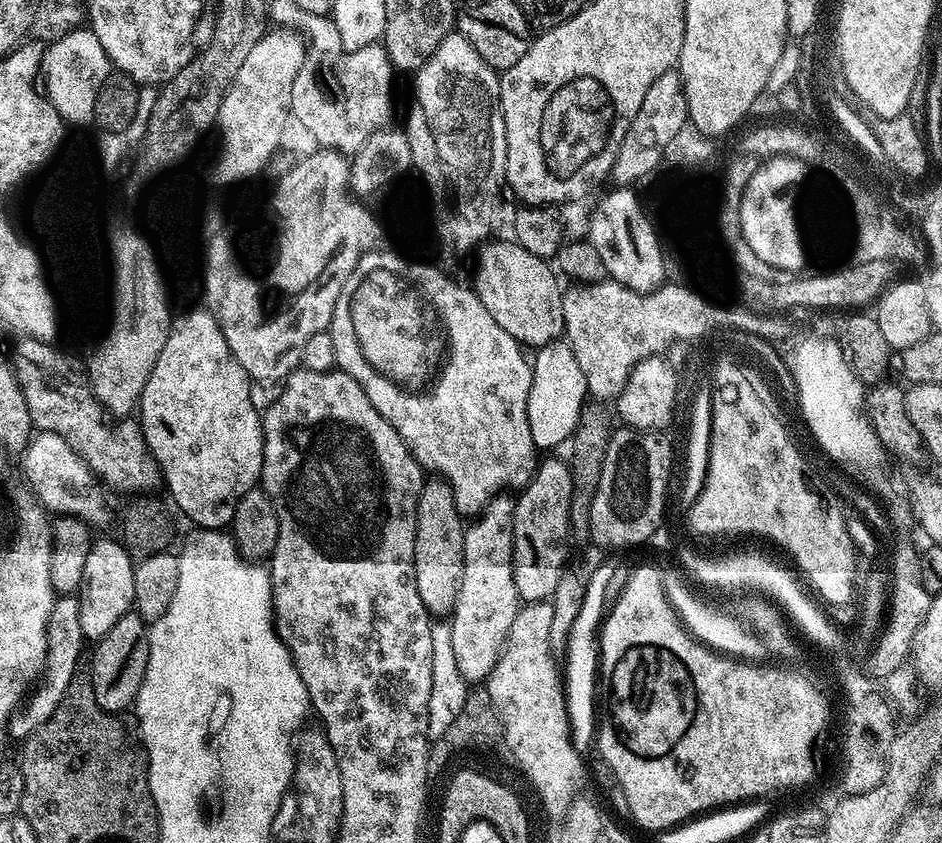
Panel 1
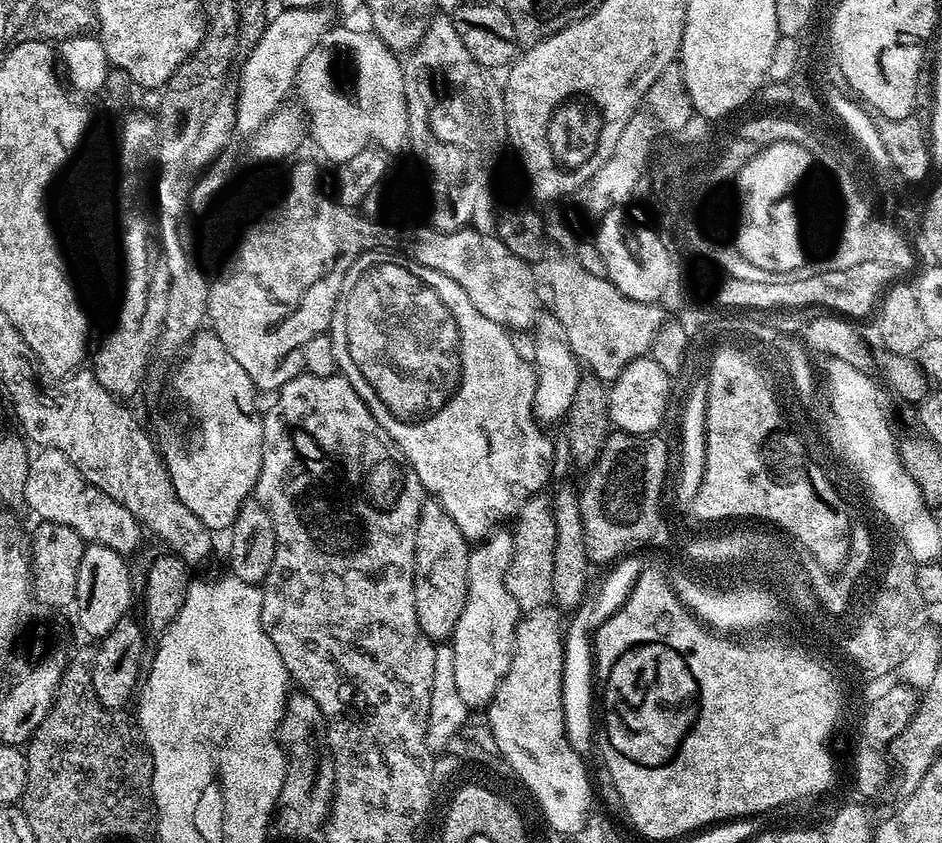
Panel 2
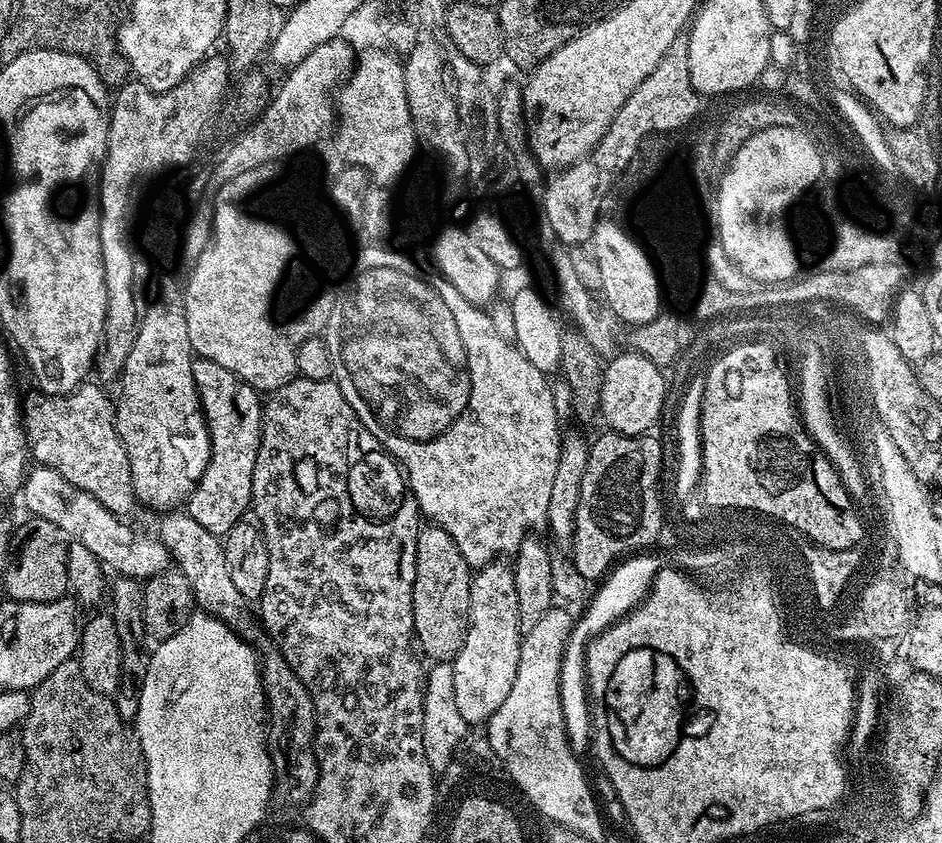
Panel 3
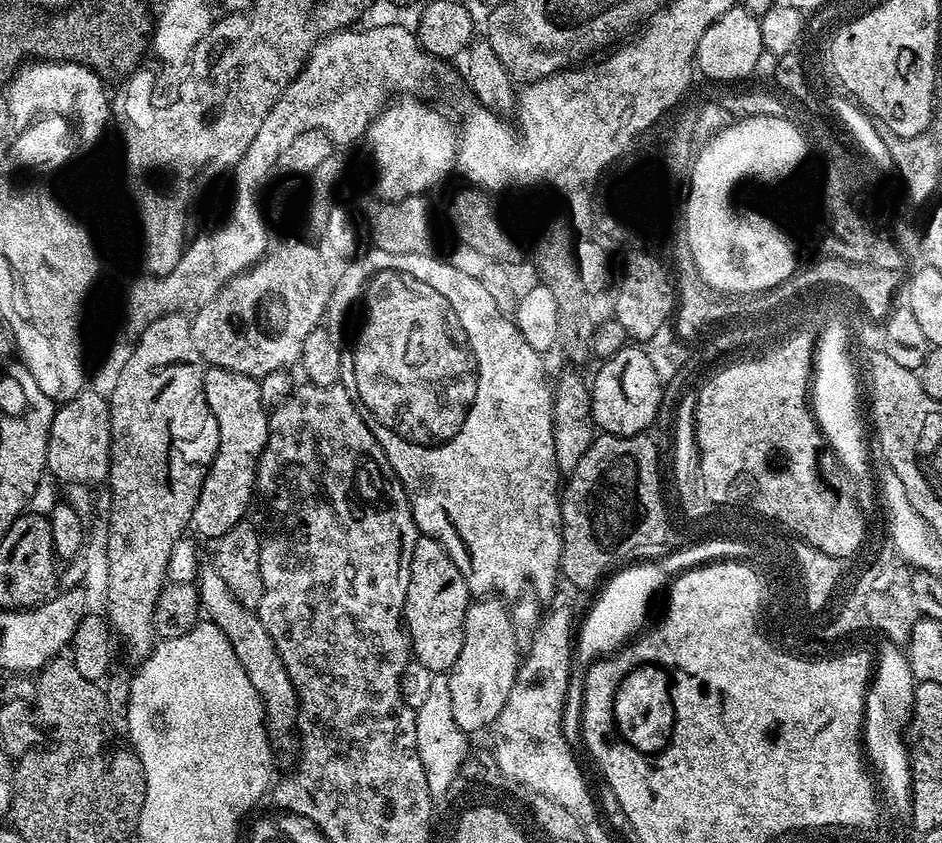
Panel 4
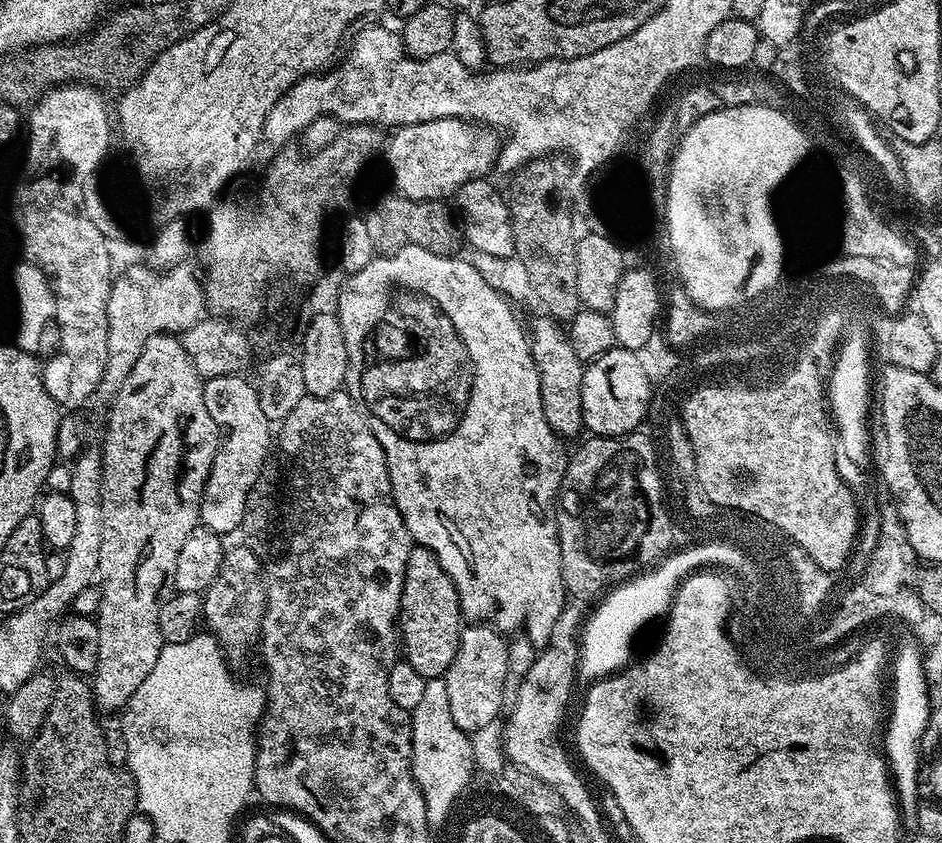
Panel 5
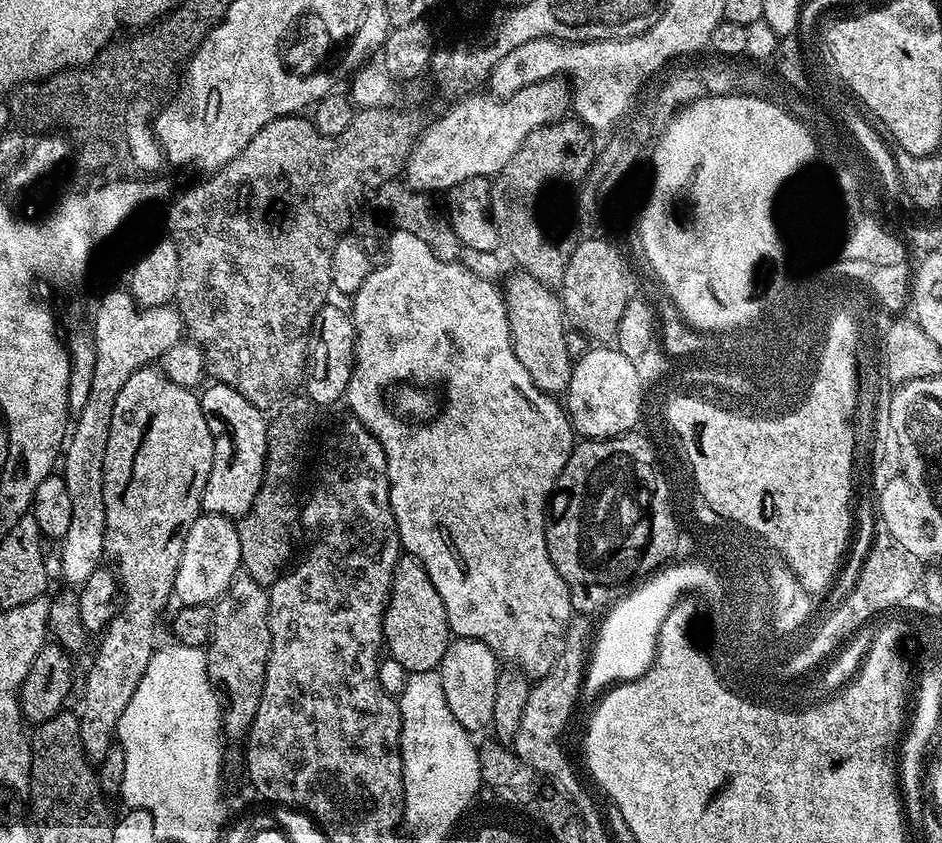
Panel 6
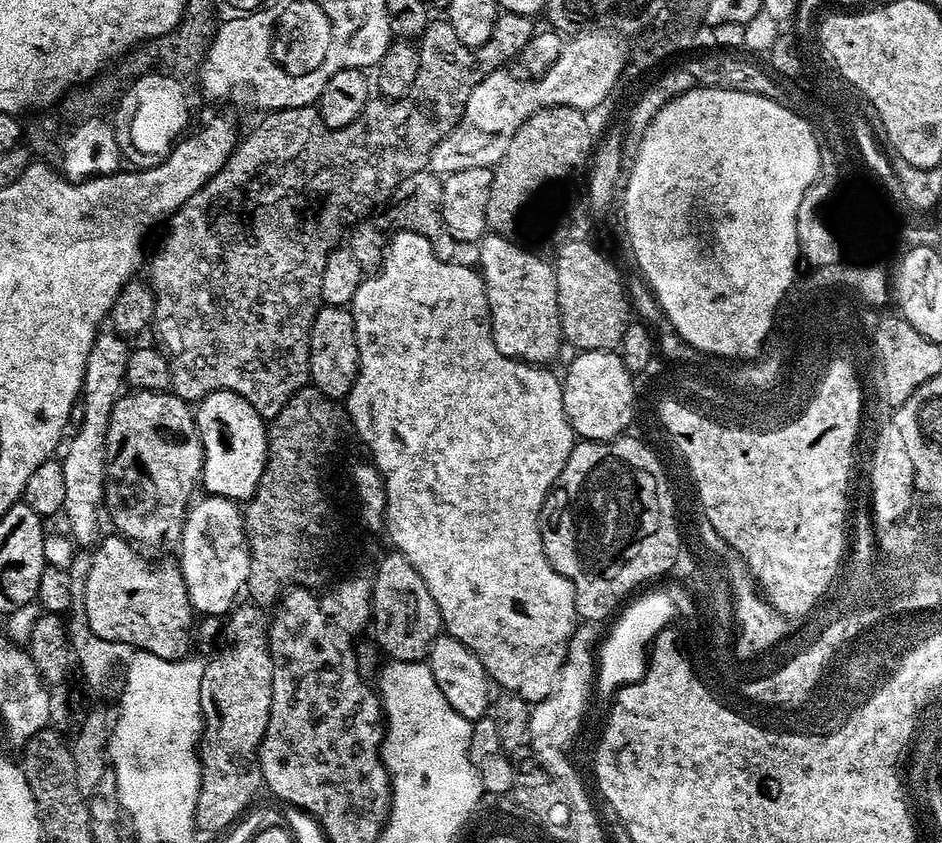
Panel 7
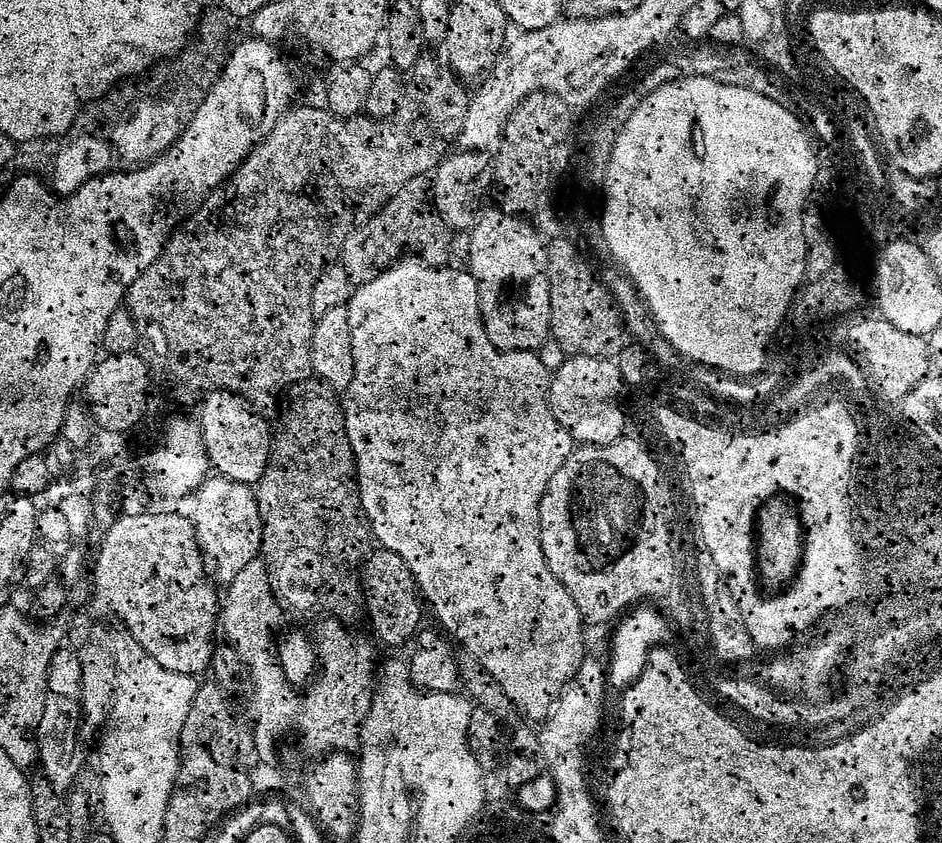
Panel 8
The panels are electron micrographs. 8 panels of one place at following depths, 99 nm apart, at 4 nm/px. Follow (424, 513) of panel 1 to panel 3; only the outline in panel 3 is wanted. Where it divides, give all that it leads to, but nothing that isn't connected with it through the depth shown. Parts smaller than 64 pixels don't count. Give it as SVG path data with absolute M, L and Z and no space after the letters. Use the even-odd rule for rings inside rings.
M431 522L425 523L418 534L418 542L416 543L416 557L414 558L414 590L412 591L412 613L414 614L414 633L415 643L418 645L419 651L425 657L429 656L432 662L451 662L456 659L458 650L462 650L462 642L464 635L468 629L468 611L470 610L470 586L472 585L473 569L468 567L466 558L462 558L462 550L458 550L458 546L454 542L454 538L450 538L450 534L446 534L446 530L442 530L442 526Z

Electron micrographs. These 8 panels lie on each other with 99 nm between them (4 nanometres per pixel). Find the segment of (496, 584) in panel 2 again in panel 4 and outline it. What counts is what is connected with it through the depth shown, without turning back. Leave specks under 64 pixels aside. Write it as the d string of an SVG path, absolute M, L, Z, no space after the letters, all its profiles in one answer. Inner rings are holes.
M476 598L469 603L462 654L458 654L458 662L454 662L451 672L447 673L454 722L458 722L465 734L480 732L487 724L488 727L495 725L520 667L522 656L514 642L512 614L509 605L503 602L500 598Z

